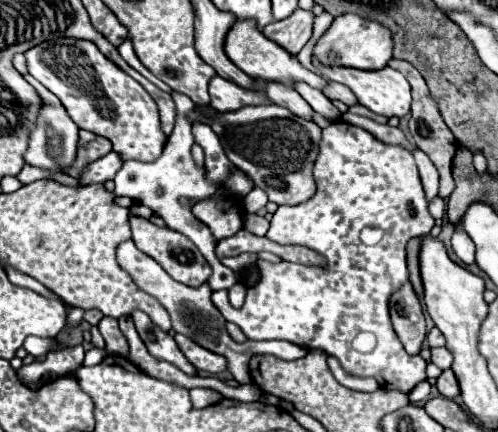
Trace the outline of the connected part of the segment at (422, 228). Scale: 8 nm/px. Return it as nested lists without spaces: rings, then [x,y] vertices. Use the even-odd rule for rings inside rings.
[[[333,122],[331,126],[327,126],[321,134],[321,142],[319,142],[319,156],[315,160],[315,166],[313,166],[313,178],[315,178],[315,184],[317,184],[317,192],[303,204],[299,206],[279,206],[279,210],[273,214],[273,220],[271,220],[271,228],[267,232],[267,238],[277,242],[277,244],[299,244],[299,246],[307,246],[319,254],[323,254],[327,258],[327,268],[313,268],[313,266],[301,266],[301,264],[291,264],[291,262],[265,262],[265,260],[257,260],[257,266],[259,266],[259,274],[261,278],[247,288],[247,296],[245,296],[245,304],[237,310],[233,308],[228,299],[228,290],[219,290],[213,292],[211,296],[211,302],[217,306],[217,310],[223,314],[223,318],[227,322],[233,322],[237,324],[243,334],[249,338],[249,340],[287,340],[287,342],[293,342],[305,350],[323,350],[327,352],[329,356],[333,354],[341,366],[349,372],[349,374],[355,374],[355,376],[371,376],[379,382],[381,388],[385,390],[399,390],[399,392],[405,392],[409,394],[419,382],[427,380],[427,374],[425,374],[425,366],[427,362],[417,354],[417,356],[411,356],[405,352],[403,344],[399,342],[393,326],[391,326],[391,320],[389,320],[389,296],[409,280],[409,272],[407,272],[407,264],[405,264],[405,246],[411,238],[417,238],[417,236],[427,236],[435,224],[433,216],[429,214],[427,210],[427,198],[425,198],[425,192],[423,192],[423,186],[421,186],[421,178],[419,178],[419,172],[417,172],[417,164],[411,156],[411,152],[407,152],[405,148],[399,148],[399,146],[391,146],[391,144],[383,144],[379,142],[377,138],[373,138],[367,130],[363,128],[357,128],[357,126],[351,126],[347,122]],[[365,226],[373,226],[373,228],[381,228],[385,232],[383,240],[375,246],[365,246],[361,240],[359,240],[359,232],[365,228]]]

